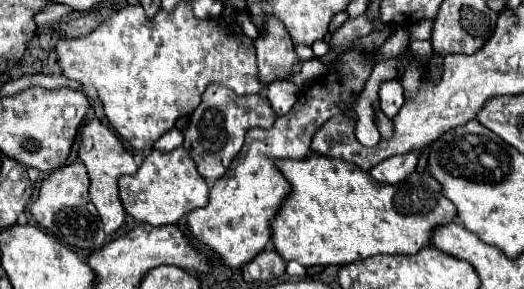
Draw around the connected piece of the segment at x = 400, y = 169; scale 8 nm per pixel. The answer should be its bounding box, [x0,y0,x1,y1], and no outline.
[370,152,418,184]

